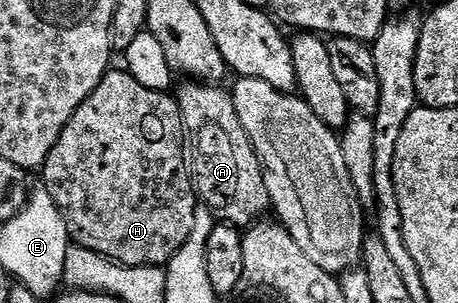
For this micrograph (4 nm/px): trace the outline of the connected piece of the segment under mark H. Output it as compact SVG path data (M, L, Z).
M111 68L106 71L106 75L96 84L96 88L76 108L72 120L60 132L60 140L52 148L48 160L42 165L40 171L41 181L44 183L47 192L56 200L56 208L60 208L60 216L64 216L64 224L70 233L71 243L75 246L83 246L92 252L96 252L102 258L109 262L117 262L119 266L160 266L165 267L166 263L176 256L176 252L188 240L192 233L192 220L194 219L194 210L200 204L199 199L194 192L194 183L188 169L188 146L184 141L184 127L182 124L182 113L178 107L177 97L171 96L164 90L153 90L144 88L131 75L122 68Z

